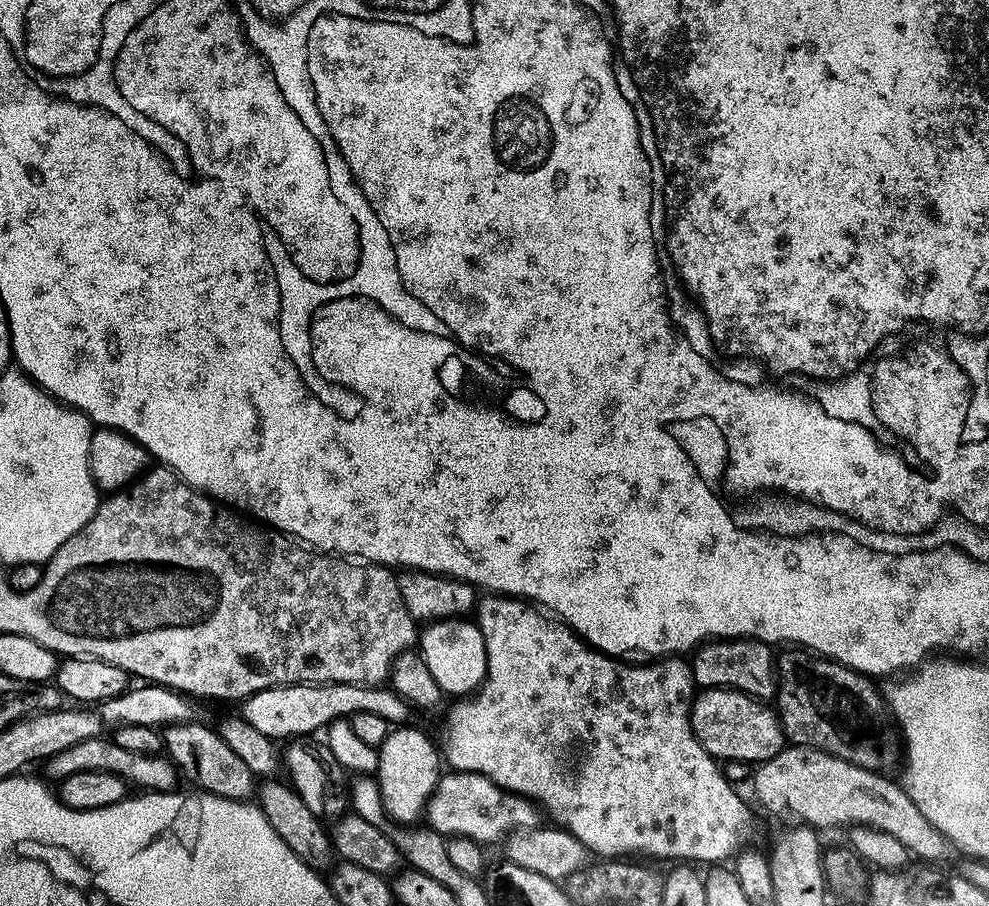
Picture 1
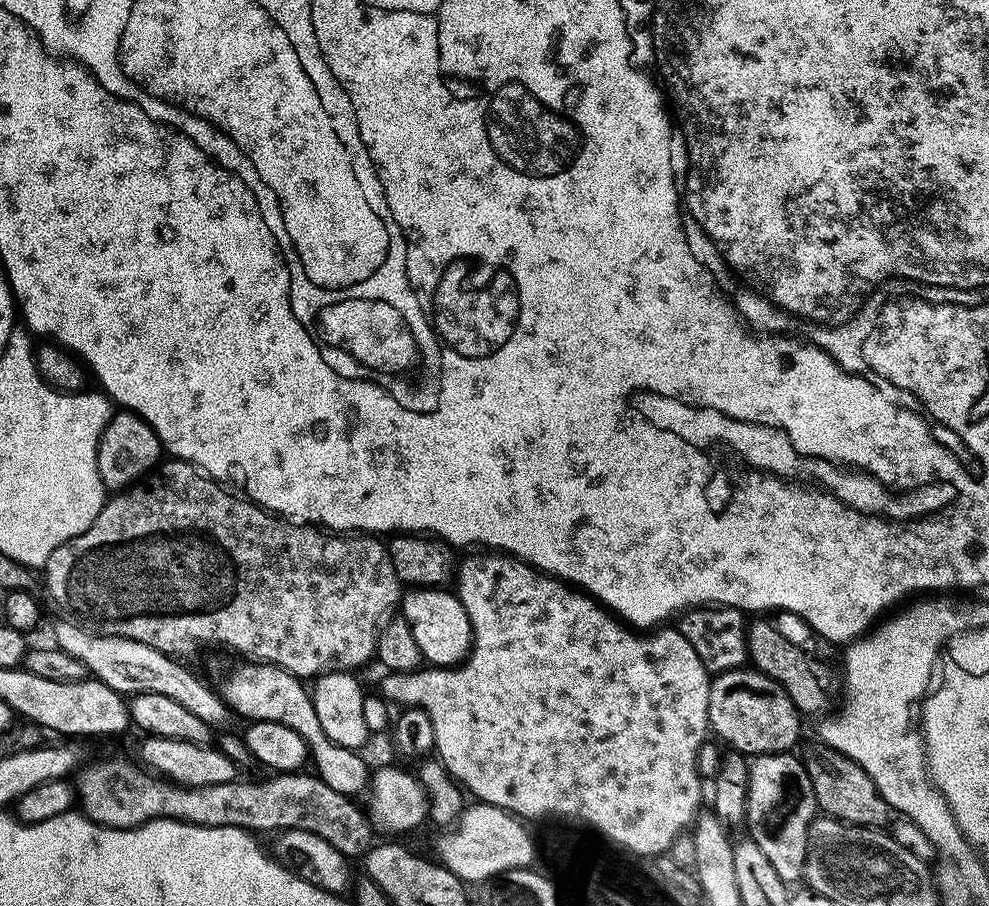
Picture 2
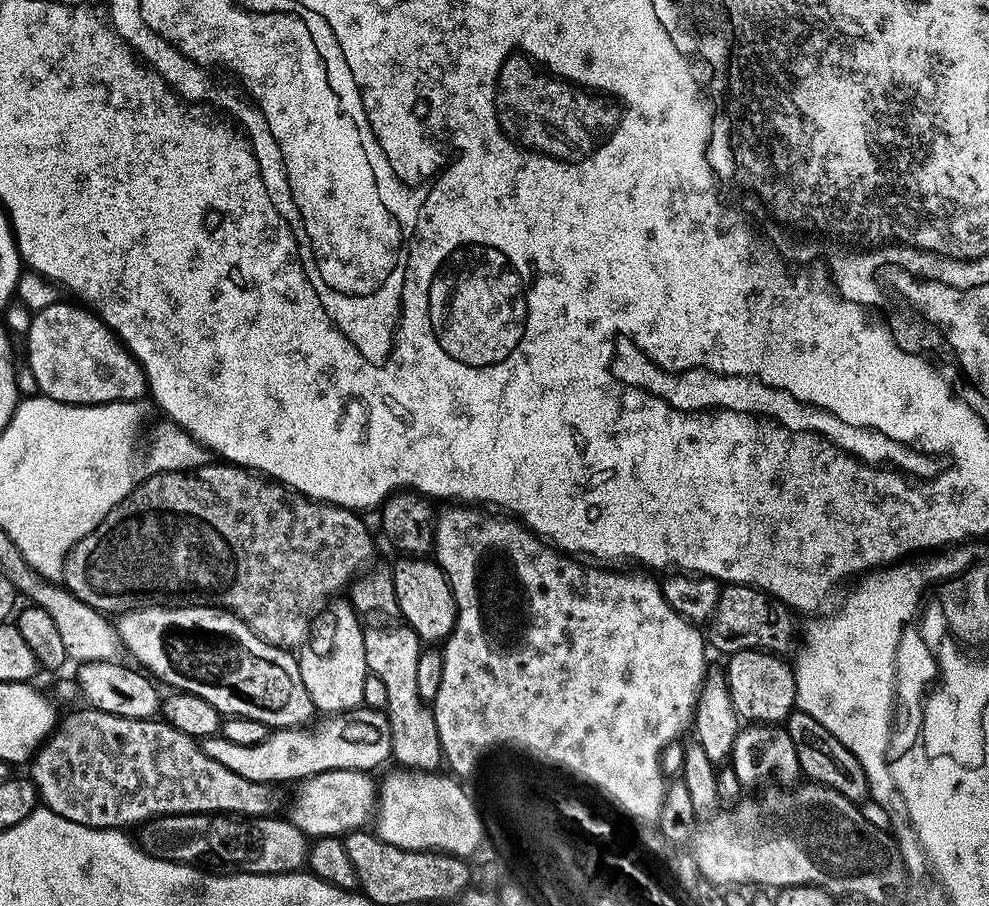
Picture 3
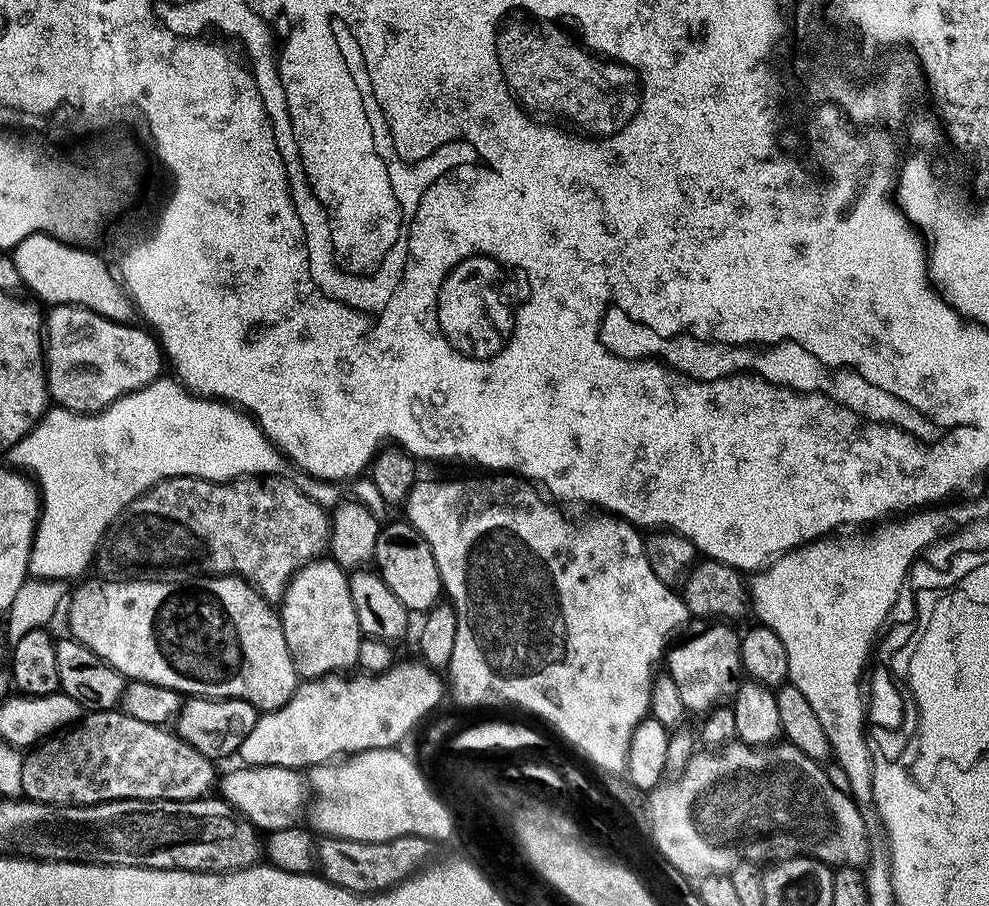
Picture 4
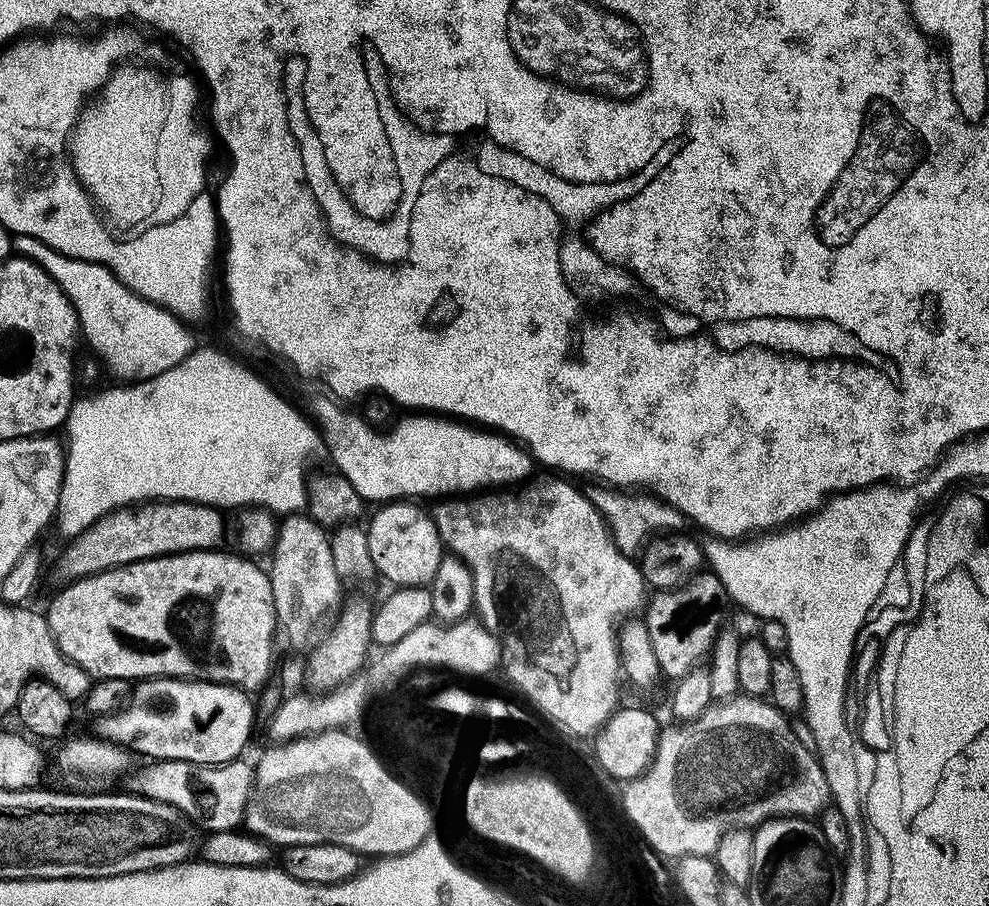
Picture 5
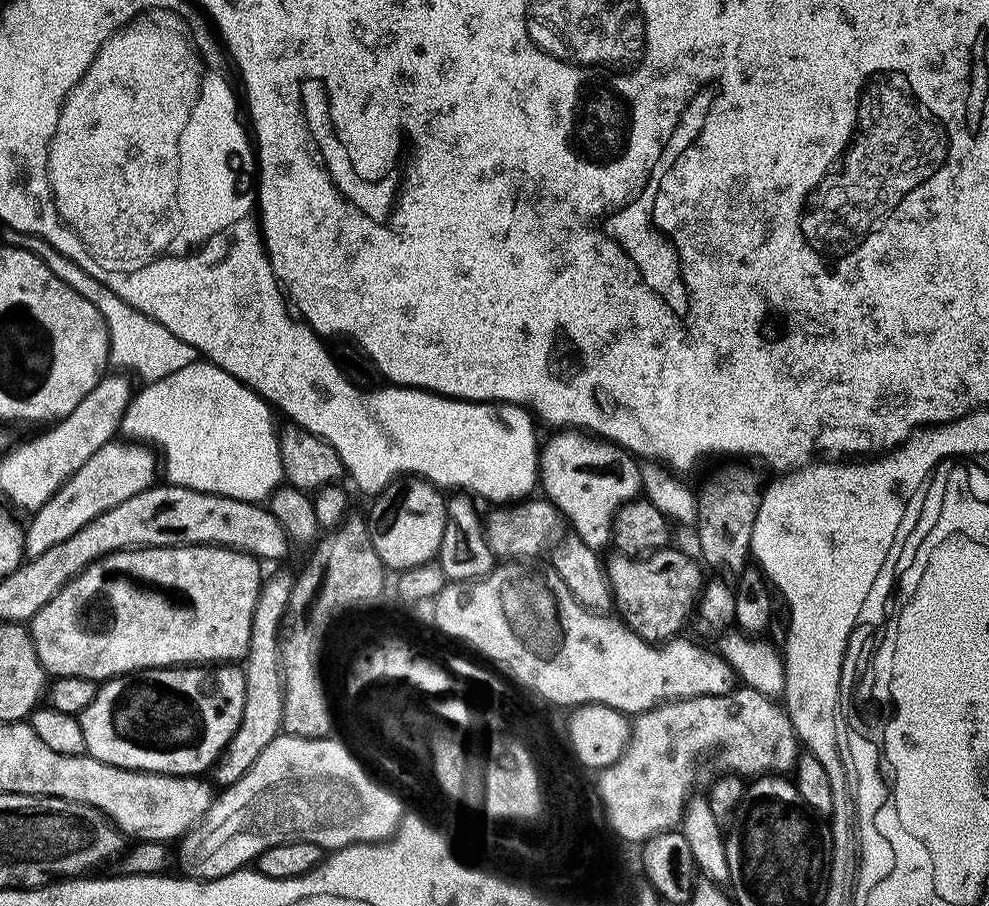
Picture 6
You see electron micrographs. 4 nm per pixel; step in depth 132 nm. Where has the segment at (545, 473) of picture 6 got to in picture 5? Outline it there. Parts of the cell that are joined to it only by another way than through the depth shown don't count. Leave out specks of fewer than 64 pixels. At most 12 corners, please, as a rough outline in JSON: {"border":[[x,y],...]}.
{"border":[[587,489],[627,556],[686,517],[644,490]]}

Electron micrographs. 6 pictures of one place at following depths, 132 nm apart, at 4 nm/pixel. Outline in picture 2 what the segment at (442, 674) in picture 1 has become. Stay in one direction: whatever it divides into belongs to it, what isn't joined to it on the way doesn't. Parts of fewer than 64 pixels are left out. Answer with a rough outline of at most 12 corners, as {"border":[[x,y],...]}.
{"border":[[409,587],[402,619],[423,659],[455,667],[472,651],[455,591]]}

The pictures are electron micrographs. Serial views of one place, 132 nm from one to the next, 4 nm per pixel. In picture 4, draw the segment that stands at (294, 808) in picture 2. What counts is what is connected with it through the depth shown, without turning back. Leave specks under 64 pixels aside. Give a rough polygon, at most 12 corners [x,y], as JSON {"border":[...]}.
{"border":[[93,709],[31,749],[43,804],[202,800],[217,765],[175,731]]}

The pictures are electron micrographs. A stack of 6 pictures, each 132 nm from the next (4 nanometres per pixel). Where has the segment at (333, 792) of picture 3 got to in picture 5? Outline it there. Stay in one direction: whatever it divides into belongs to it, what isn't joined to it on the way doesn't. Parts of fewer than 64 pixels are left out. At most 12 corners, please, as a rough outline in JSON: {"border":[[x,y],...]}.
{"border":[[149,763],[131,791],[205,833],[239,829],[254,768]]}

